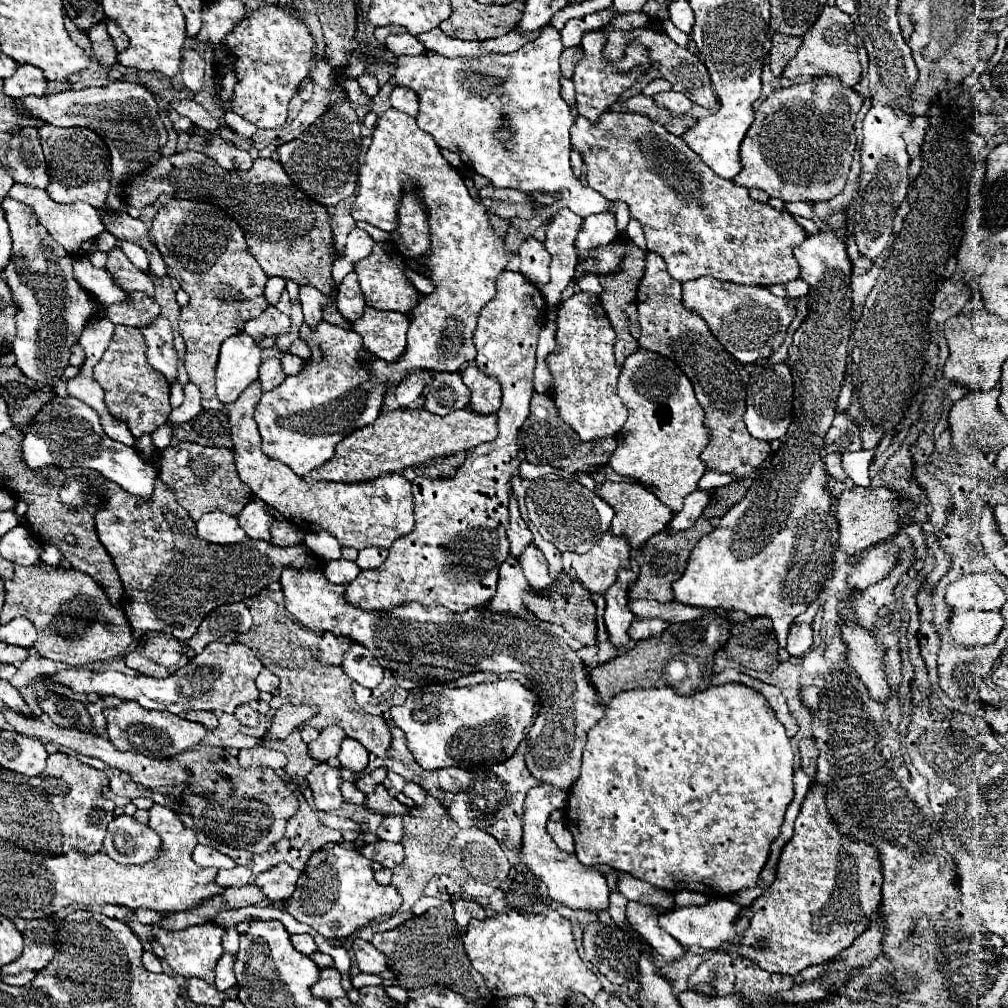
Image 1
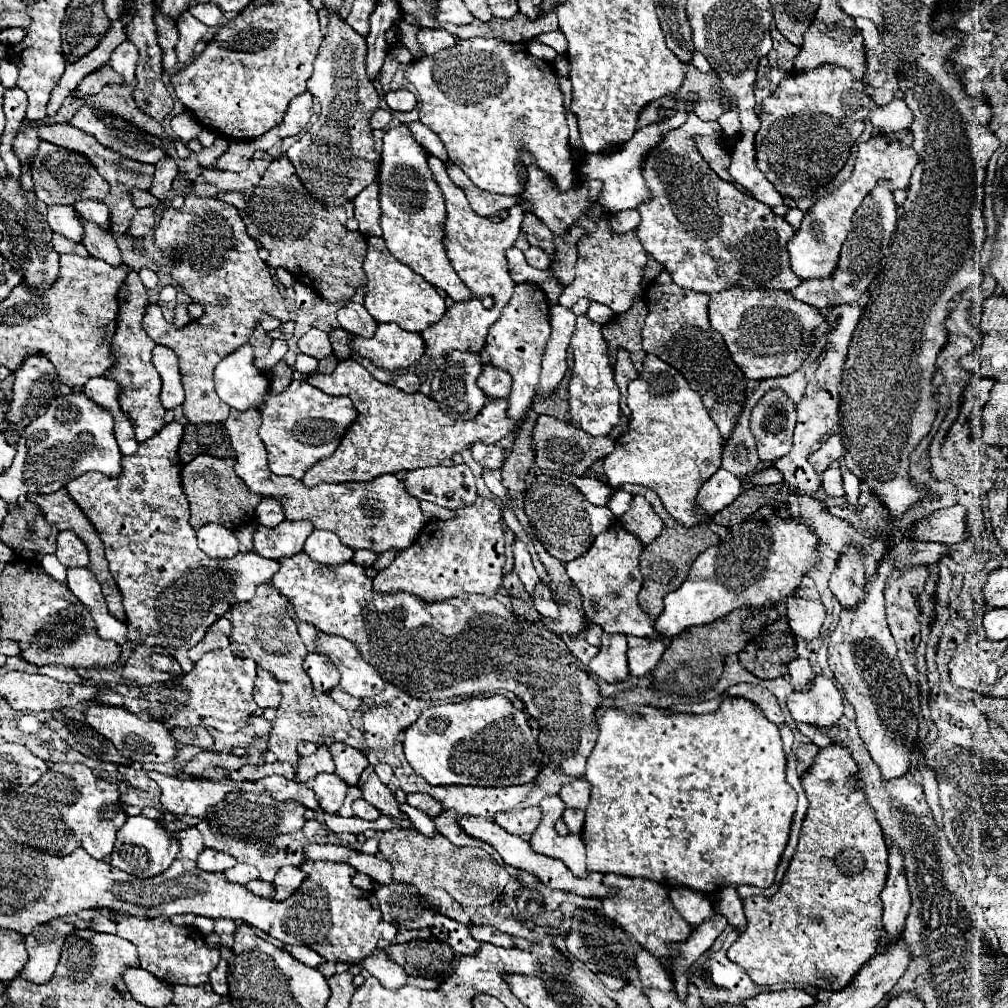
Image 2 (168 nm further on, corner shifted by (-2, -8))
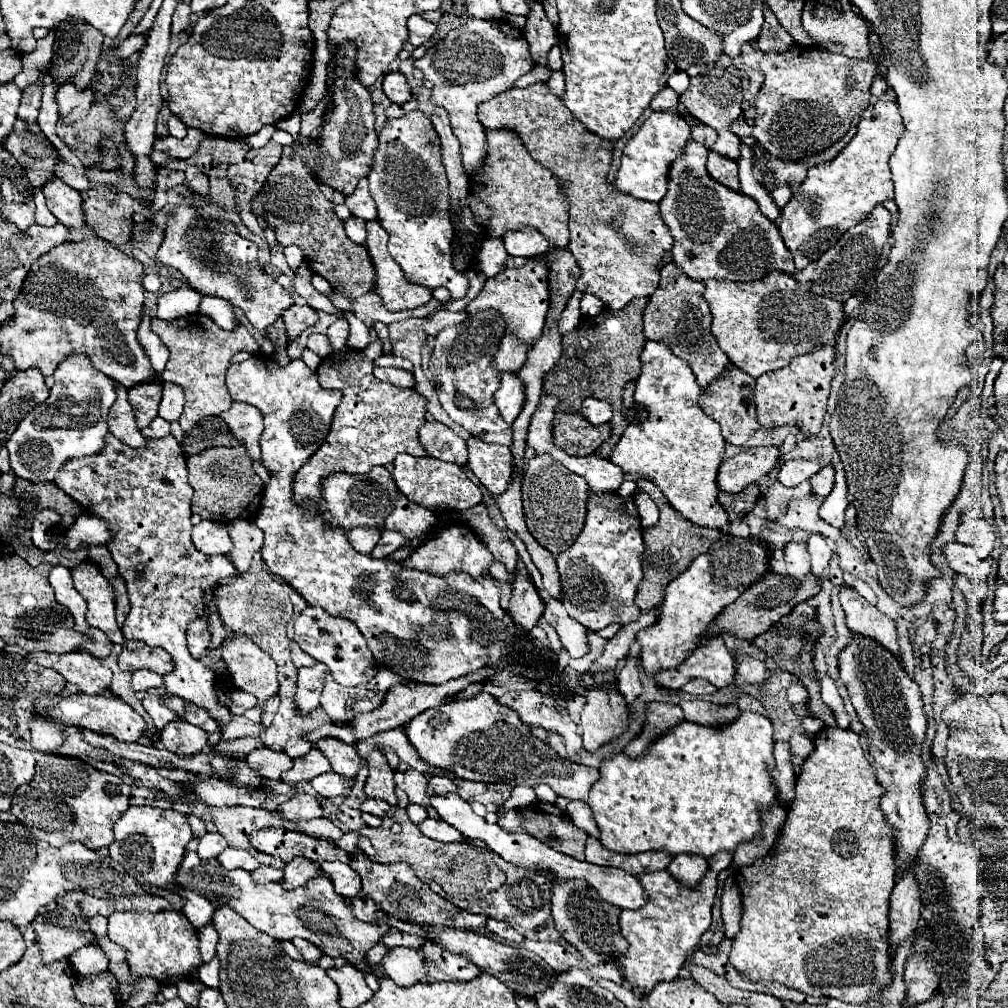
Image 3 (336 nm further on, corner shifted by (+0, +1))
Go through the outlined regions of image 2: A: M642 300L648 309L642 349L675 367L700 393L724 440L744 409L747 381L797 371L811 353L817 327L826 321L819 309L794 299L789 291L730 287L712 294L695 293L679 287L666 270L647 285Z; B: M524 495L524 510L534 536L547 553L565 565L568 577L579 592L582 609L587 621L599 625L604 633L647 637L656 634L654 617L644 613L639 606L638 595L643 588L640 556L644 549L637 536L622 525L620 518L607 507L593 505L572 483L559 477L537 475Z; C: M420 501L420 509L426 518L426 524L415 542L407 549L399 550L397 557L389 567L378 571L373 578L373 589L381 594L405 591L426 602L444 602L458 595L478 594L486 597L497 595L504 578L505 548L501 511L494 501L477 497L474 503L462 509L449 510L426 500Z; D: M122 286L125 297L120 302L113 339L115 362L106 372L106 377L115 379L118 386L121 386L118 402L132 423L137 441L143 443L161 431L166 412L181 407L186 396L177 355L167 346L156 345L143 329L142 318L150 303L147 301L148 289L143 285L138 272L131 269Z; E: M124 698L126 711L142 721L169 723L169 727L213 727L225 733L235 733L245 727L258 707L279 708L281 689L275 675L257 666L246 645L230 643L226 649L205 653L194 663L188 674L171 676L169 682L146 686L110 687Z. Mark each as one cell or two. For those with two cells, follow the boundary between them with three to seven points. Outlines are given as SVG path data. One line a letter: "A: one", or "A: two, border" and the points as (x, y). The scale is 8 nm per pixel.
A: two, border (710, 294), (707, 304), (709, 323), (723, 337), (729, 357), (747, 380)
B: two, border (615, 517), (607, 529), (582, 554), (566, 563)
C: two, border (454, 510), (454, 516), (449, 519), (431, 518), (426, 521)
D: two, border (155, 344), (151, 351), (151, 362), (161, 380), (159, 399), (160, 404), (166, 411)
E: two, border (257, 666), (252, 697), (258, 706)

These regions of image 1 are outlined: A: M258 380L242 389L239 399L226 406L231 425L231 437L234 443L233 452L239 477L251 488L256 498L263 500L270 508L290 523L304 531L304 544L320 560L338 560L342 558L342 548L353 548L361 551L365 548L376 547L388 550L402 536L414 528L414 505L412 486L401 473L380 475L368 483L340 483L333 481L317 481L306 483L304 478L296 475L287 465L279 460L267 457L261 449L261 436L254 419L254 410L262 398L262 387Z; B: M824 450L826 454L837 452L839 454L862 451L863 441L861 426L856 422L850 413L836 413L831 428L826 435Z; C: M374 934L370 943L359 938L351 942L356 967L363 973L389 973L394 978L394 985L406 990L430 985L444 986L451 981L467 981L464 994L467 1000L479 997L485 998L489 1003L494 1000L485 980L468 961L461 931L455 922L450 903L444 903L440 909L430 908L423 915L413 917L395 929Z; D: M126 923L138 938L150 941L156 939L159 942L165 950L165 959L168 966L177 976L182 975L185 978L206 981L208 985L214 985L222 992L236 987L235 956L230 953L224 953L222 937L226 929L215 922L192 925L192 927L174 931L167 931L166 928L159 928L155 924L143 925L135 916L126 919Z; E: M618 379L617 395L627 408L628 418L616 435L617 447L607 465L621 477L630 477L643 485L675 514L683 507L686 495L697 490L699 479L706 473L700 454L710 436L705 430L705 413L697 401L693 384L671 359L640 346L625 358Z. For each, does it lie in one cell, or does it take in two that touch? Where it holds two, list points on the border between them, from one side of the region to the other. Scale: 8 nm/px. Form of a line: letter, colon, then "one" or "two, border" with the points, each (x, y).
A: two, border (304, 534), (310, 531), (326, 530), (341, 548)
B: one
C: two, border (370, 943), (372, 942), (384, 955), (387, 972)
D: two, border (223, 952), (214, 966), (214, 984)
E: one

